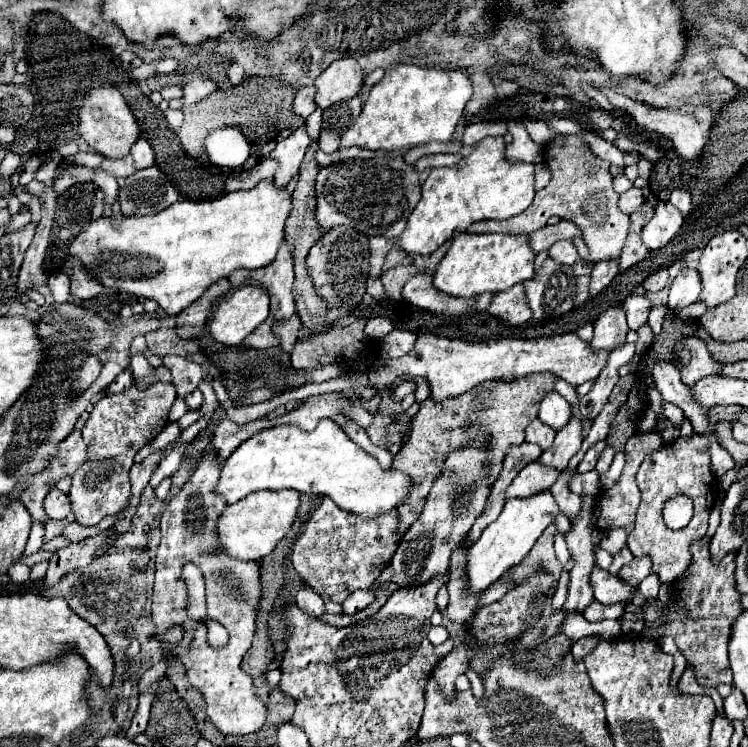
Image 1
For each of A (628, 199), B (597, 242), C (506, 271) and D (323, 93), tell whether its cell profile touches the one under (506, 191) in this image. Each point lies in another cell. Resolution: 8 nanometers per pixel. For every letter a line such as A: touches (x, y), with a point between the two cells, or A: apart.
A: apart
B: touches (504, 219)
C: touches (457, 231)
D: apart

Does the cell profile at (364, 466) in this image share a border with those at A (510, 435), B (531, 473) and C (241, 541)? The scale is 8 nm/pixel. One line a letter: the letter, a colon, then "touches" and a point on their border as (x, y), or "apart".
A: touches (408, 487)
B: apart
C: touches (265, 489)

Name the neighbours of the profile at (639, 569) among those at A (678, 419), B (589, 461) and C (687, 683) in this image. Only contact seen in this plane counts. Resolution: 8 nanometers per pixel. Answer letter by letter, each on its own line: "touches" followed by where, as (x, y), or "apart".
A: apart
B: apart
C: apart

